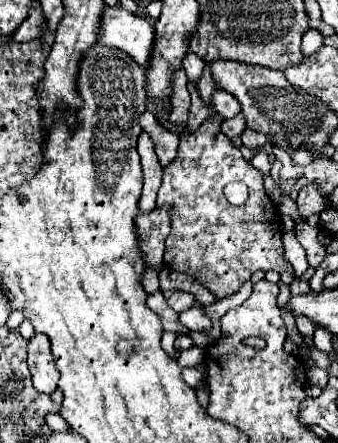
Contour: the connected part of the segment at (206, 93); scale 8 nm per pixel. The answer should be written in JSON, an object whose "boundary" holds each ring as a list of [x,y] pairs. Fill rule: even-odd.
{"boundary":[[[208,65],[204,67],[204,75],[200,77],[200,81],[198,81],[198,93],[200,93],[200,97],[210,105],[210,95],[216,91],[218,87],[214,87],[214,79],[210,79],[210,69],[208,69]]]}

